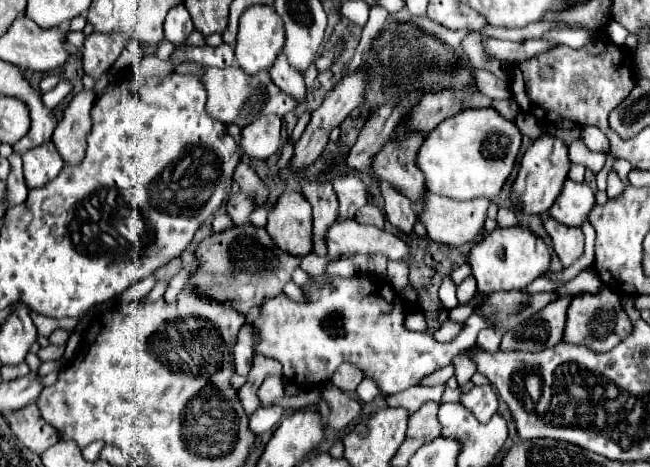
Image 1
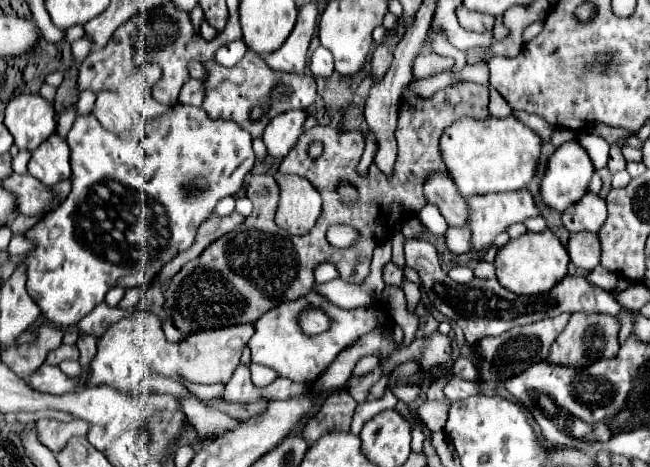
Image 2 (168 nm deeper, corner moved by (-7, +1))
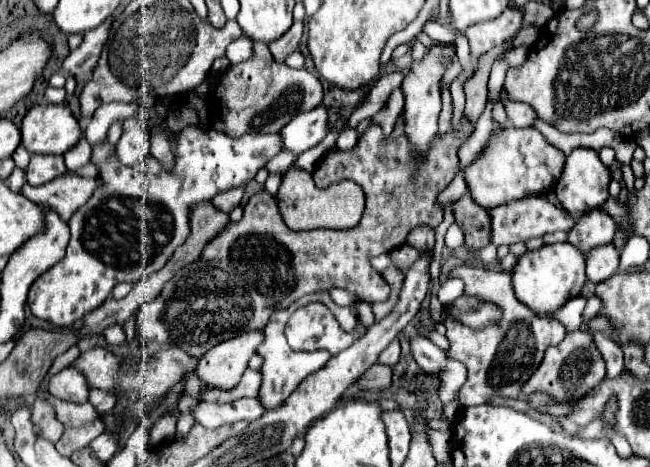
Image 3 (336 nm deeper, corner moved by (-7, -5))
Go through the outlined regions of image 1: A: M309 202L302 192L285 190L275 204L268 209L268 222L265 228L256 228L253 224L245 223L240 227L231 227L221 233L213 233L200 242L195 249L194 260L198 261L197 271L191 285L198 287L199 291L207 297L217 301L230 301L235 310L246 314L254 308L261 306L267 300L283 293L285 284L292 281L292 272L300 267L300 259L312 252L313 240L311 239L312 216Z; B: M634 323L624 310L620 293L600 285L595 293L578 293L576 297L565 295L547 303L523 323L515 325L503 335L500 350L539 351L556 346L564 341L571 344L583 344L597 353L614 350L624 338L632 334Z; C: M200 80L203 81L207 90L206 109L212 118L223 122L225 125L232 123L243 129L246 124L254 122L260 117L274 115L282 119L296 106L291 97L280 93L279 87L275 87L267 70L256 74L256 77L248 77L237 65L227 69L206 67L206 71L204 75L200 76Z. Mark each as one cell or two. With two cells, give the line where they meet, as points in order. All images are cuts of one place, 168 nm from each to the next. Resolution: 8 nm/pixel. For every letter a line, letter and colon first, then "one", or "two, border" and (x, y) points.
A: two, border (265, 228), (270, 240), (275, 245), (283, 252), (299, 259)
B: two, border (573, 298), (566, 309), (563, 340)
C: one

